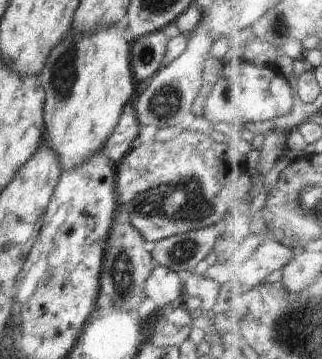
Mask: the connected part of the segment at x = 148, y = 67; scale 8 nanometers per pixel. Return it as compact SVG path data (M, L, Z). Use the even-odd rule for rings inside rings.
M163 31L134 39L131 45L131 69L140 82L148 81L159 70L169 38Z

